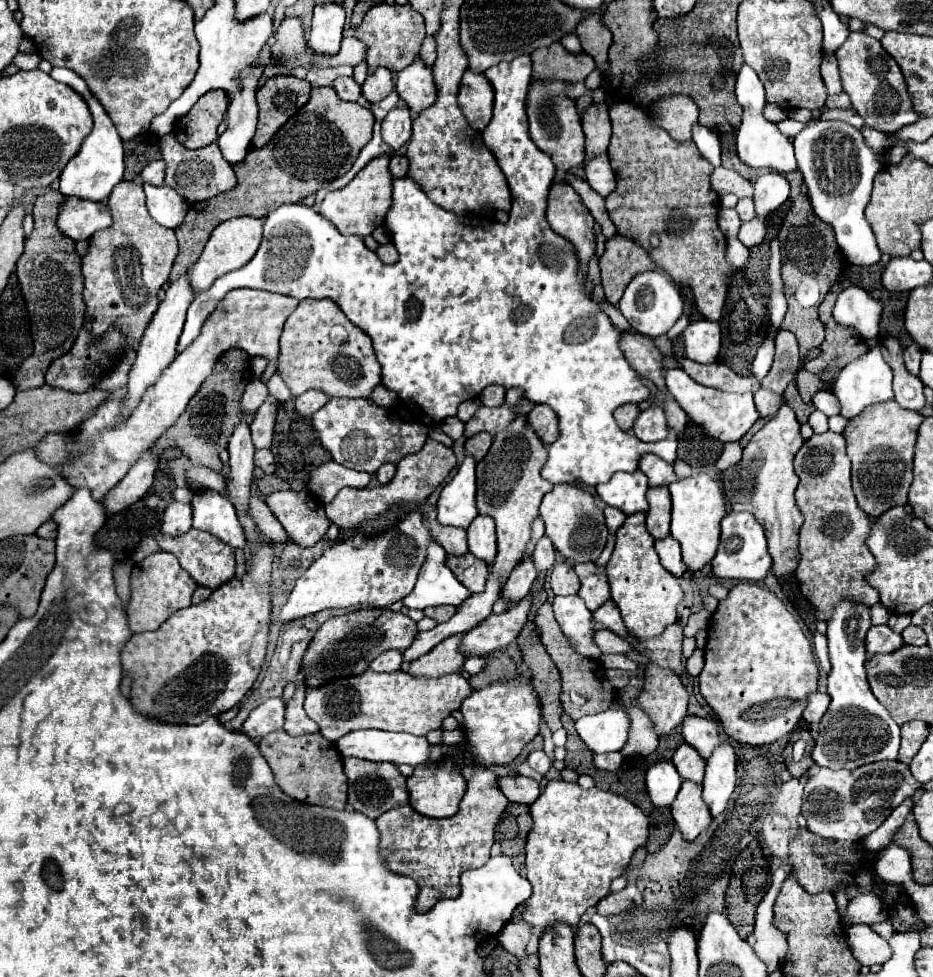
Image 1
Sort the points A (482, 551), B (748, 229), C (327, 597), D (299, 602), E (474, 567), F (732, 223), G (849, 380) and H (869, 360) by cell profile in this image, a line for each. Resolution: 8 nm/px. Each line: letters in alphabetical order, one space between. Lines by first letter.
A
B
C D
E
F
G H

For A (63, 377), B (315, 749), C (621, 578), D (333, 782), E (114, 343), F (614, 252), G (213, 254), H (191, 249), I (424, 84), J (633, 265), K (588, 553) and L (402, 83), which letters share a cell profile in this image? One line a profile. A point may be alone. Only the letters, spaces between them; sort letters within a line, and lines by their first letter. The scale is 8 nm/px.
A E
B D
C
F J
G
H
I L
K

